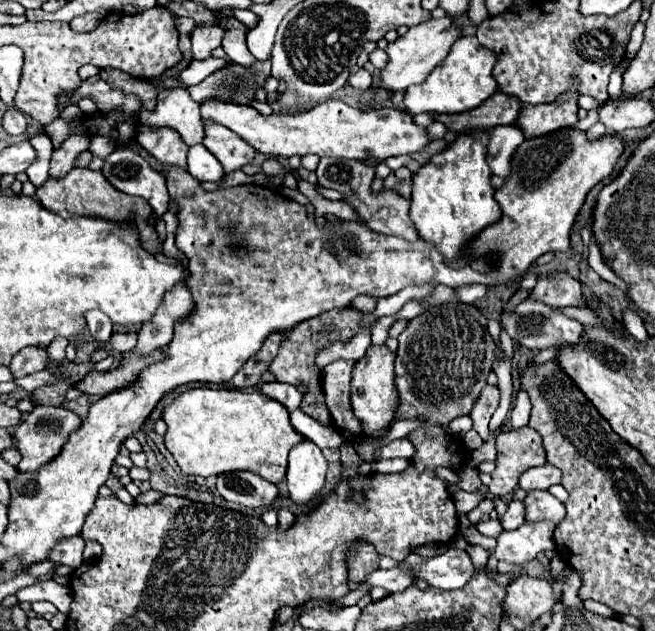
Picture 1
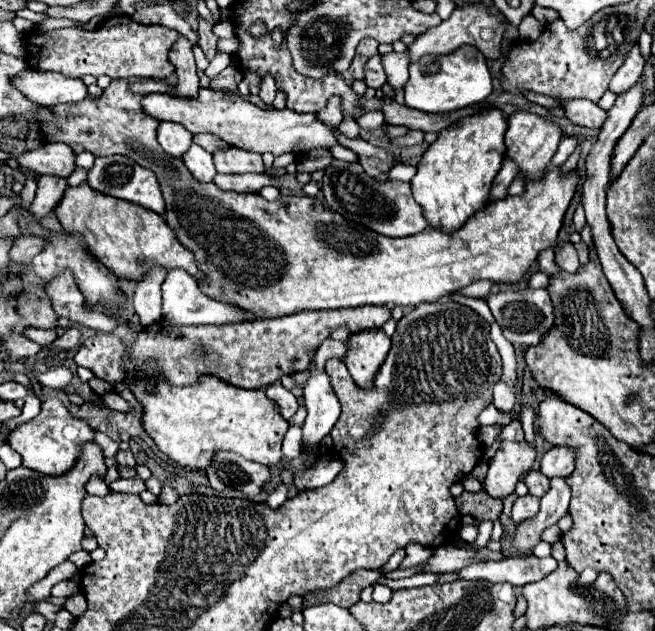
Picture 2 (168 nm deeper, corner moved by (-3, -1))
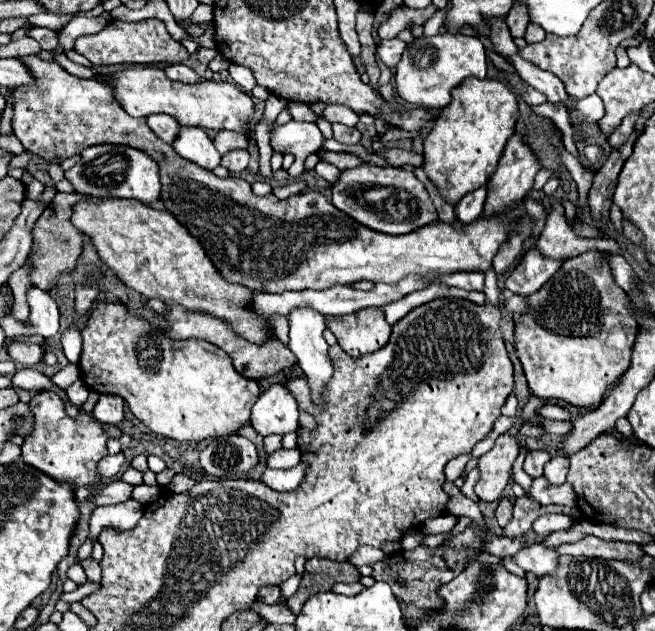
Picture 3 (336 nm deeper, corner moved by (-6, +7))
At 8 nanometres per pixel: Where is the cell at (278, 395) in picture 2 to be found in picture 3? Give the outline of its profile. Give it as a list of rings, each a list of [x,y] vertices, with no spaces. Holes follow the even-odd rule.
[[[273,384],[251,408],[251,426],[259,436],[287,434],[299,428],[295,398],[283,384]]]

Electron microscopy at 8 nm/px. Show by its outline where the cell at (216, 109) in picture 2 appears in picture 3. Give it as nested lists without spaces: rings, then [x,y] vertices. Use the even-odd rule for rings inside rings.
[[[145,66],[145,68],[121,68],[113,74],[107,74],[107,80],[101,78],[101,82],[113,86],[113,96],[115,100],[121,104],[121,108],[129,114],[129,116],[149,116],[149,114],[169,114],[173,116],[179,124],[183,126],[199,126],[199,128],[207,128],[207,130],[235,130],[235,132],[245,132],[243,124],[249,122],[251,114],[253,114],[253,100],[249,94],[241,92],[235,84],[229,82],[213,82],[213,80],[203,80],[199,84],[183,84],[183,82],[175,82],[165,78],[165,70],[161,68],[153,68],[153,66]]]

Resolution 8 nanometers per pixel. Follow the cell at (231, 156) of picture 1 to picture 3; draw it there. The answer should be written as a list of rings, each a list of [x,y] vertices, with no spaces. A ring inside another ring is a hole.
[[[231,150],[221,158],[221,166],[225,166],[229,172],[239,174],[249,164],[249,152],[247,150]]]

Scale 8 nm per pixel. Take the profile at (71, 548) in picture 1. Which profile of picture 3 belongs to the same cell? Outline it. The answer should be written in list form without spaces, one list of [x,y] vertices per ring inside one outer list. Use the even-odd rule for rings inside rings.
[[[123,480],[111,482],[97,492],[97,496],[93,498],[93,506],[107,506],[113,502],[125,502],[131,498],[131,490],[133,490],[133,486]]]

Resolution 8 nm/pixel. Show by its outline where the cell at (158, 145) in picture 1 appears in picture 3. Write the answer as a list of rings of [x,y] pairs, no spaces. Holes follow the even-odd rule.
[[[151,114],[145,118],[147,126],[155,132],[157,138],[161,138],[167,144],[173,144],[177,132],[179,132],[179,124],[175,124],[175,120],[171,120],[171,116],[163,116],[163,114]]]

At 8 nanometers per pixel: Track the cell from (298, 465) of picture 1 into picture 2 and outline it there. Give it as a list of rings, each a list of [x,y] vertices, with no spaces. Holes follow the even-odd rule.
[[[326,372],[312,376],[306,382],[304,400],[308,416],[302,426],[302,456],[308,456],[314,448],[320,446],[320,440],[328,436],[338,422],[340,402],[330,386]]]

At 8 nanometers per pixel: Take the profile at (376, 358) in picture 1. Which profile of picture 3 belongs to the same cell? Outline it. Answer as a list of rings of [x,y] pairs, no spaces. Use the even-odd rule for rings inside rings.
[[[363,308],[347,316],[327,316],[327,328],[349,356],[365,356],[383,348],[391,336],[391,326],[381,308]]]

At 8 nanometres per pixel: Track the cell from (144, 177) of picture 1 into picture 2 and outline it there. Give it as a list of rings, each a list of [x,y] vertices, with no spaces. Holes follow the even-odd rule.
[[[102,156],[102,158],[96,158],[94,166],[88,172],[86,182],[94,190],[98,190],[102,194],[122,198],[122,200],[128,200],[128,202],[136,202],[136,204],[140,204],[140,206],[144,206],[148,210],[154,210],[156,214],[166,212],[166,202],[164,202],[164,196],[162,196],[156,174],[152,170],[142,168],[140,164],[136,164],[134,160],[130,160],[126,156]]]

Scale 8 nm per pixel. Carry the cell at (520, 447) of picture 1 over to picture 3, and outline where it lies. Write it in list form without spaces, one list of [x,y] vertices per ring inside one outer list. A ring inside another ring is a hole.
[[[501,434],[495,440],[495,446],[483,454],[477,462],[479,480],[475,484],[475,494],[483,502],[499,500],[503,488],[509,482],[511,466],[519,454],[519,442],[517,438],[509,434]]]

